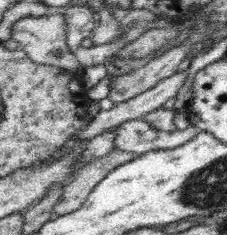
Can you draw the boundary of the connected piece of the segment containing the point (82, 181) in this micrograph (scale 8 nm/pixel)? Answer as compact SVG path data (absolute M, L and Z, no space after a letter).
M114 149L104 156L91 161L70 178L70 182L63 187L62 196L54 206L54 215L63 215L82 208L92 189L112 170L121 164L134 160L138 155Z

